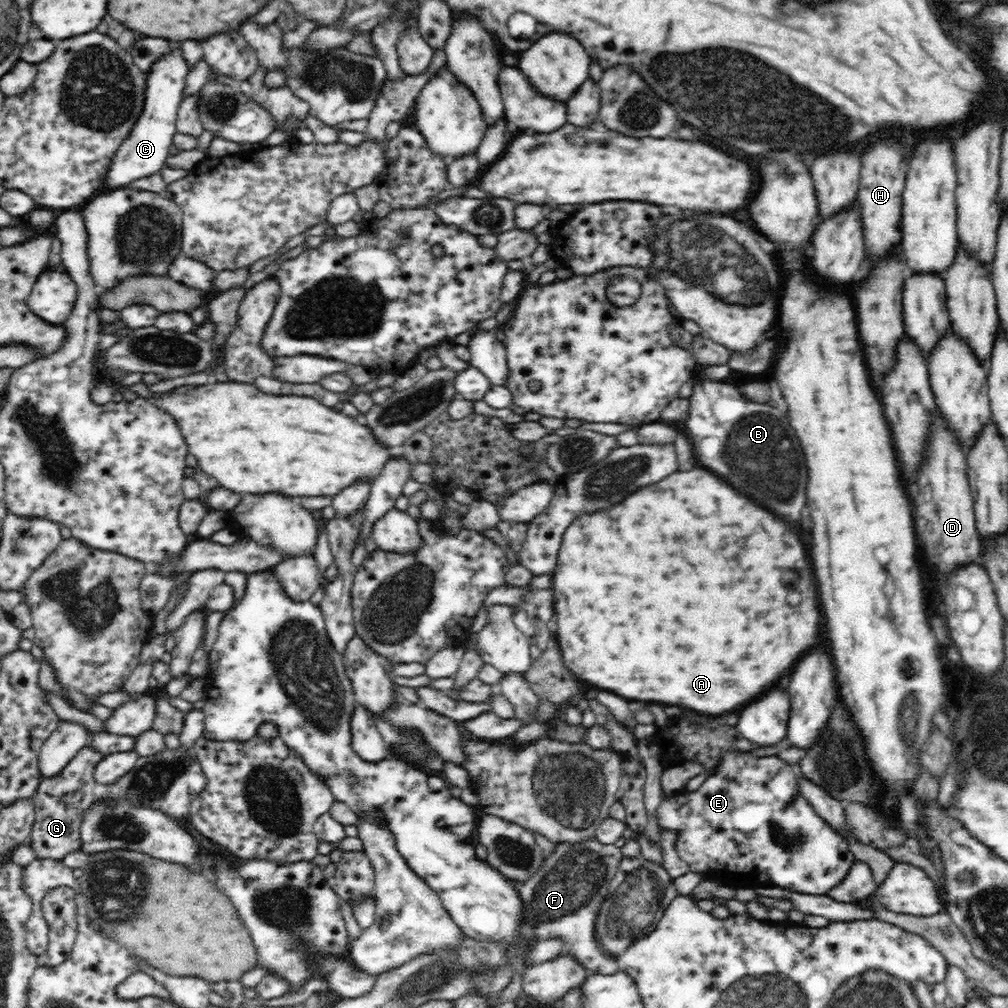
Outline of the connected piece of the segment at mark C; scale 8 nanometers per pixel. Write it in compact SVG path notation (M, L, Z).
M170 42L170 44L172 44L172 50L164 56L160 56L148 72L148 88L145 88L144 109L142 109L141 116L138 117L119 151L112 158L107 176L104 178L99 192L126 188L132 180L144 178L152 173L156 174L161 170L169 156L170 146L173 145L173 136L177 133L177 111L183 98L184 80L189 72L181 47L176 42Z

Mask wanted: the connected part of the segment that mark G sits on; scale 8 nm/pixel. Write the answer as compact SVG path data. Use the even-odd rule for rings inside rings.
M84 747L57 773L44 776L35 793L35 821L28 843L36 852L36 859L64 860L66 854L81 848L80 826L84 810L94 802L94 768L104 758L92 747Z

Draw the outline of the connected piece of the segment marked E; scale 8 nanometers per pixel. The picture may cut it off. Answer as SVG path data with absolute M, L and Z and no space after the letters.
M726 752L720 770L695 791L681 791L663 799L656 810L659 828L676 830L676 851L690 867L706 880L739 888L764 887L767 884L808 895L826 895L840 884L857 861L846 839L828 824L799 793L803 773L776 755L750 758L746 752Z

